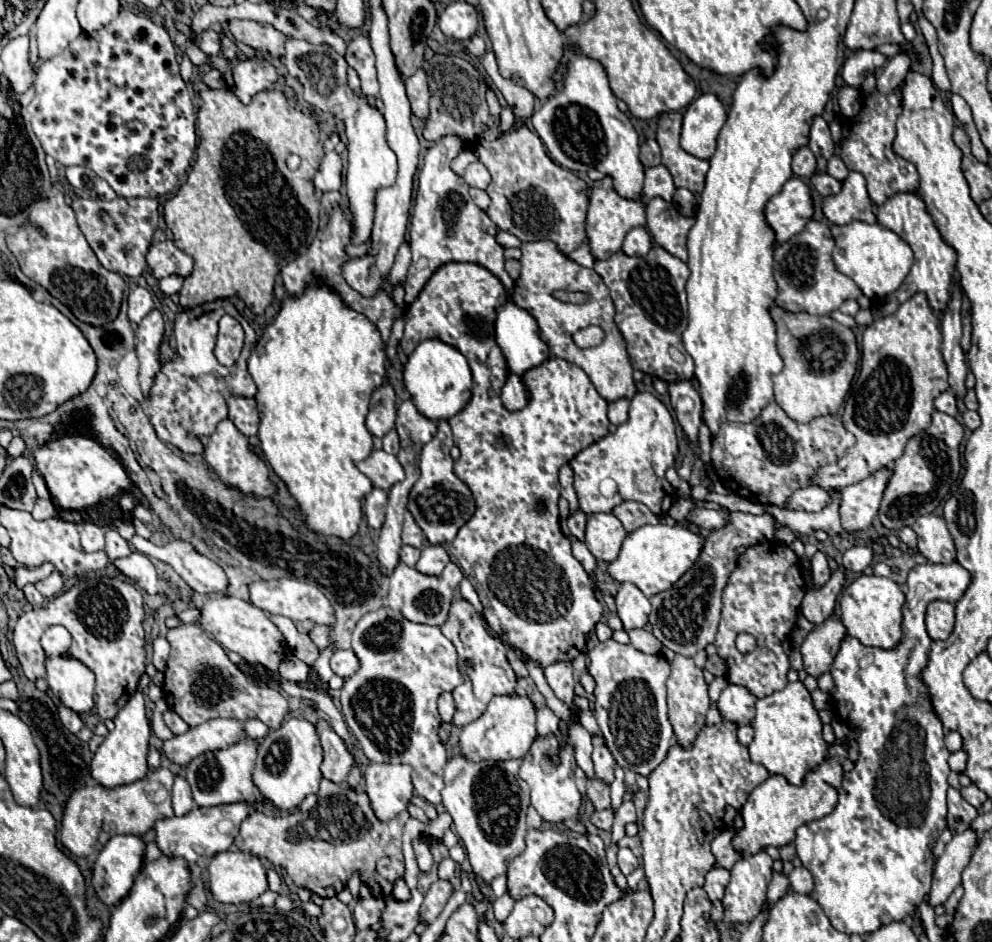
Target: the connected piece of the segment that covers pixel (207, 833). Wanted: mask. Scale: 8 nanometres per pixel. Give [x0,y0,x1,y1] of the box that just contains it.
[154,803,256,863]

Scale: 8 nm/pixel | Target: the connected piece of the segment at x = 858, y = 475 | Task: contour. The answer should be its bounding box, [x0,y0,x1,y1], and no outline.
[814,293,950,489]

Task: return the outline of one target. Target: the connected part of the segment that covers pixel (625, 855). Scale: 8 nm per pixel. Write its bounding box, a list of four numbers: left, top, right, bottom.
[618,847,640,875]

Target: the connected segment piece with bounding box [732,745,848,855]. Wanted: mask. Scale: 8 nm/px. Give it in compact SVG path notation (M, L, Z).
M830 745L826 761L810 771L800 787L786 783L784 777L772 775L762 785L758 785L746 805L742 807L742 829L738 829L732 837L732 845L740 855L754 855L766 847L784 847L794 841L796 827L806 821L820 819L828 815L838 799L838 789L842 783L842 761L846 759L846 745Z

